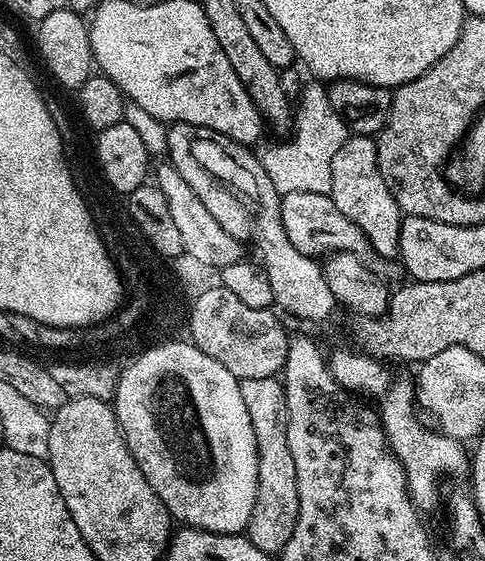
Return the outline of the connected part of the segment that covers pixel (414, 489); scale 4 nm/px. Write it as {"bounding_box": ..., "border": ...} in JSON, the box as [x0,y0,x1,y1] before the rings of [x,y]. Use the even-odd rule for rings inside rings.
{"bounding_box":[378,380,469,510],"border":[[[396,380],[386,393],[382,394],[383,409],[378,410],[379,419],[383,423],[383,430],[387,436],[387,447],[394,453],[395,458],[403,465],[407,473],[407,492],[411,494],[411,500],[420,510],[431,509],[435,504],[440,504],[439,480],[443,473],[451,477],[459,477],[468,472],[469,453],[464,442],[457,438],[447,437],[446,434],[436,431],[434,428],[426,429],[419,422],[416,405],[416,386],[409,380]]]}

